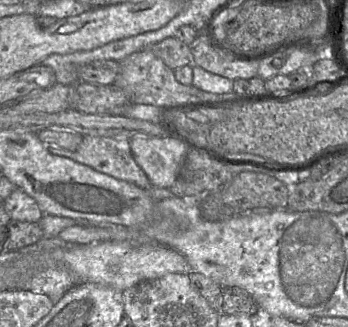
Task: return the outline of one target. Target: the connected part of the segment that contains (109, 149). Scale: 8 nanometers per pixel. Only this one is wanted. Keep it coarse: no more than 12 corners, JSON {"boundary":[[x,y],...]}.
{"boundary":[[84,135],[74,151],[52,154],[133,183],[152,185],[131,153],[128,136]]}

